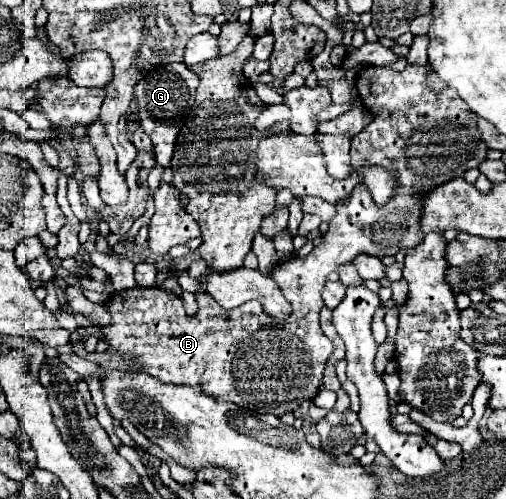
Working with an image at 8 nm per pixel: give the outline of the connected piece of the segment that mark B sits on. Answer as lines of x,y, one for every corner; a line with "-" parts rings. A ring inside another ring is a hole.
366,189
354,191
346,203
338,203
338,215
330,221
328,233
322,237
322,243
314,247
306,257
292,255
288,261
280,261
270,277
280,287
282,295
290,301
292,313
284,317
284,323
272,323
270,327
262,327
262,323
248,323
248,317
260,315
260,303
248,301
234,309
220,309
220,305
210,299
210,295
198,293
198,313
186,315
182,307
182,299
170,291
154,289
154,287
134,287
126,291
118,291
108,301
108,311
112,315
110,327
104,327
102,333
112,349
126,359
132,359
132,369
144,371
152,377
162,379
164,383
182,383
182,385
202,385
208,395
216,399
224,399
236,403
238,407
270,413
282,417
286,413
294,413
304,401
312,401
318,393
326,363
334,351
332,341
320,329
318,313
324,307
322,289
332,271
338,271
342,265
352,263
360,253
372,257
396,255
398,249
414,247
424,237
418,235
418,207
410,203
410,199
398,195
398,199
390,201
390,207
374,207
370,193

